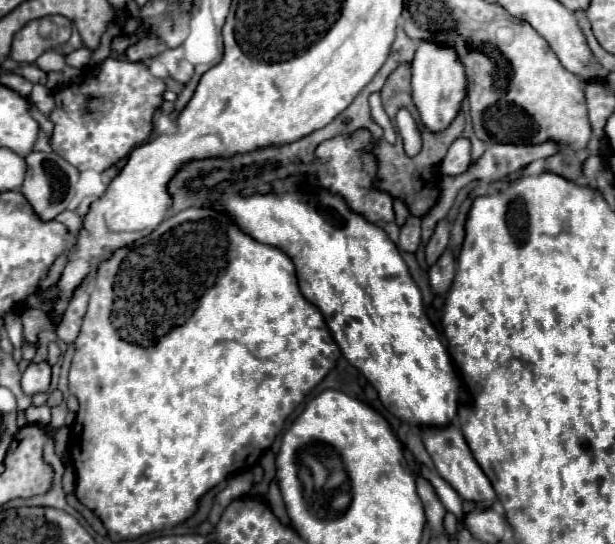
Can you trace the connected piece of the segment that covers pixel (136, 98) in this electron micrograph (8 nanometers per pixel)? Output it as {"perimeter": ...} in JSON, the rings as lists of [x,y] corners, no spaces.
{"perimeter":[[[108,56],[102,64],[88,68],[82,82],[54,90],[56,106],[48,114],[54,124],[52,150],[78,170],[108,170],[152,134],[152,116],[164,102],[164,90],[164,80],[156,78],[146,64]]]}

